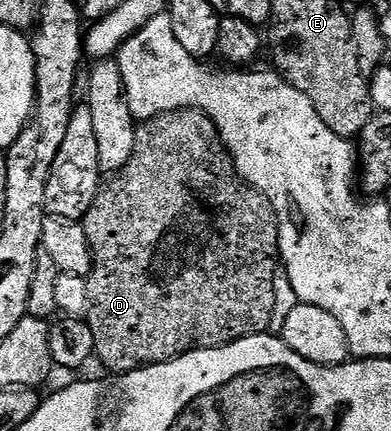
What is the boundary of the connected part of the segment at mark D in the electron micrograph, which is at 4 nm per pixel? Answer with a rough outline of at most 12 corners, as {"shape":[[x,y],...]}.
{"shape":[[174,110],[81,219],[112,375],[266,334],[279,217]]}

